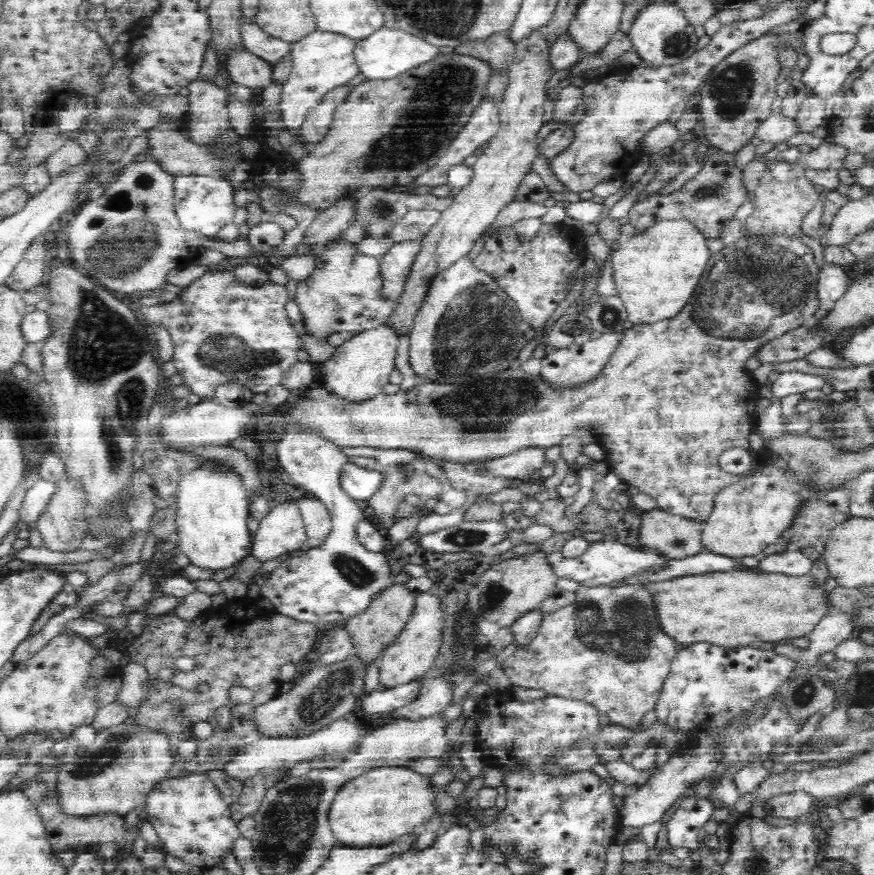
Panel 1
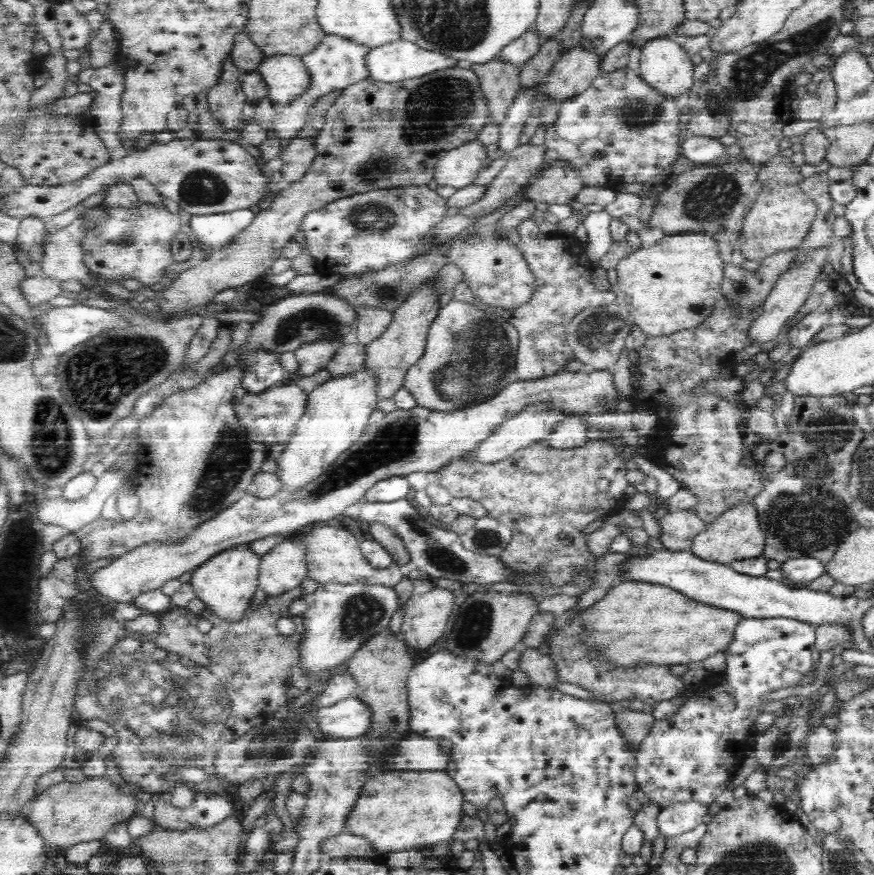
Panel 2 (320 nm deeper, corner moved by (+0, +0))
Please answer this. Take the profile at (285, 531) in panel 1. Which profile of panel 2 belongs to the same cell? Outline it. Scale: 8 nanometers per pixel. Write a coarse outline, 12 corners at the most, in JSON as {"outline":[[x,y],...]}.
{"outline":[[284,539],[261,555],[259,586],[272,596],[307,576],[306,544]]}

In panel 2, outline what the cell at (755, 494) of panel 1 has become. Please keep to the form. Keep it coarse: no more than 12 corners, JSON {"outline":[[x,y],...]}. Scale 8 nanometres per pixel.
{"outline":[[736,504],[694,538],[691,552],[728,565],[759,558],[758,509]]}

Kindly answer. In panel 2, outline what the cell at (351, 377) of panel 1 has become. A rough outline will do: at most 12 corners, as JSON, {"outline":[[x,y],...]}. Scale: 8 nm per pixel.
{"outline":[[373,366],[309,393],[275,472],[300,489],[358,442],[378,402]]}

